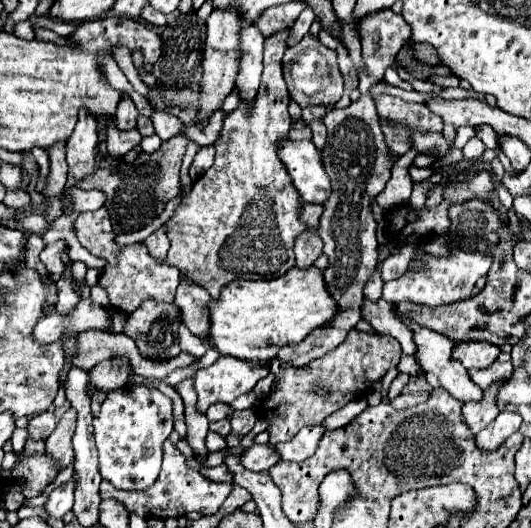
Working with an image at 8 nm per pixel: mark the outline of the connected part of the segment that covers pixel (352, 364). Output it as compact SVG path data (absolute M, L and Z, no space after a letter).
M352 329L344 343L324 357L318 357L304 367L294 367L288 363L280 365L280 377L272 385L270 395L262 401L262 417L270 423L270 443L276 445L288 441L302 427L322 423L352 399L364 397L364 385L366 393L370 393L374 383L378 383L388 369L398 365L400 353L402 349L394 337Z

